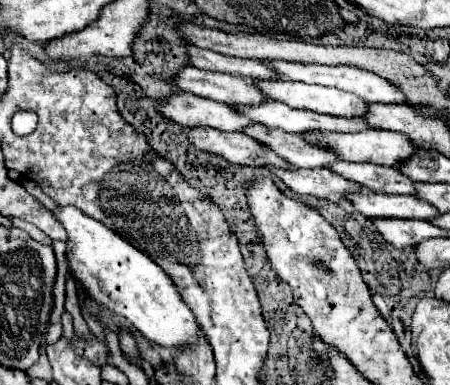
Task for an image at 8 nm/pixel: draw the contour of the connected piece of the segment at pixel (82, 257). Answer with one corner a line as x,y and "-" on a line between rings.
60,206
54,216
68,232
70,272
92,300
128,318
138,332
154,344
166,348
186,348
196,344
198,322
190,308
182,302
174,282
164,274
164,270
158,268
158,264
102,222
86,216
74,206

